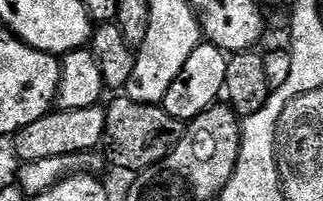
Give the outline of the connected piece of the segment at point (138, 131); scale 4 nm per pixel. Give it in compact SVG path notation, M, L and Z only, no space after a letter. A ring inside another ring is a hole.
M126 96L115 98L106 103L107 119L105 132L101 143L101 150L107 153L107 158L119 170L138 172L165 160L173 148L183 139L185 133L184 123L169 116L162 105L154 102L138 102Z

